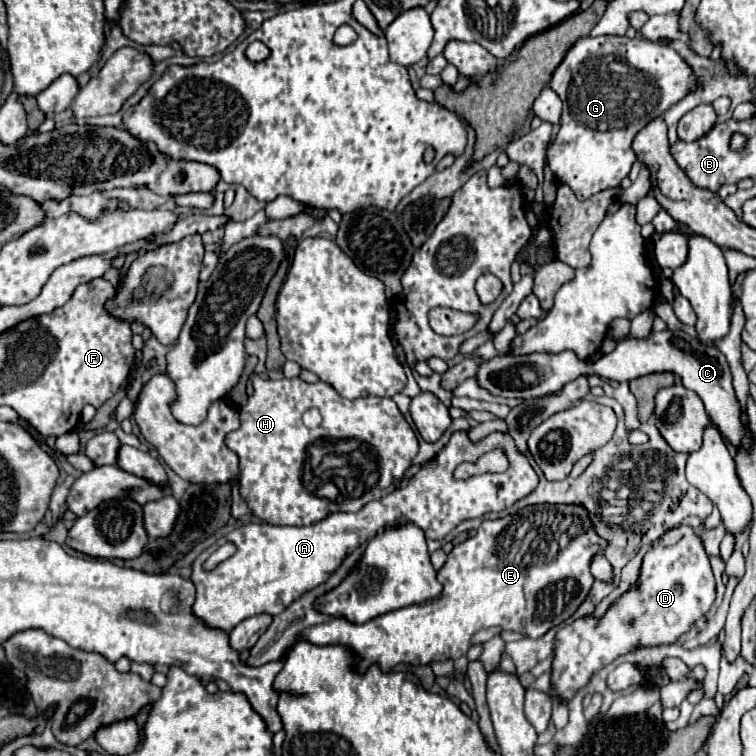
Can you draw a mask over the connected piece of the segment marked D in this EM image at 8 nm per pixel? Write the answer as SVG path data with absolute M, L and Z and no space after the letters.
M679 525L669 529L657 545L653 545L647 555L643 557L641 563L641 573L633 589L623 593L607 611L603 617L581 617L573 621L571 625L563 627L557 631L555 637L555 651L553 651L553 663L551 663L551 689L553 695L571 701L575 693L585 687L593 675L603 669L605 665L613 663L617 657L627 655L629 651L635 649L645 649L645 647L663 647L663 645L673 645L681 635L685 635L693 623L707 615L711 605L715 601L715 577L710 565L709 557L702 546L701 540L693 532L689 525Z

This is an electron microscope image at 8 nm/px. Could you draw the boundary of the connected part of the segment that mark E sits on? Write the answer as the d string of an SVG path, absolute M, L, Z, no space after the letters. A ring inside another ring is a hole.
M533 505L523 509L521 515L515 519L517 521L515 521L513 553L501 553L497 549L497 537L513 521L513 517L483 521L475 537L453 547L453 551L447 555L445 565L437 571L437 581L443 585L441 597L421 605L409 605L397 611L389 611L363 625L355 625L347 619L333 617L323 625L315 625L315 629L303 631L301 639L307 639L315 645L345 645L357 651L357 655L361 657L361 667L379 663L383 673L387 673L397 663L429 665L435 661L459 659L467 653L469 647L493 639L503 629L521 631L523 621L529 617L531 617L531 639L541 637L551 627L569 619L589 593L593 583L589 563L595 553L603 551L603 539L591 529L587 511L579 509L577 505Z

